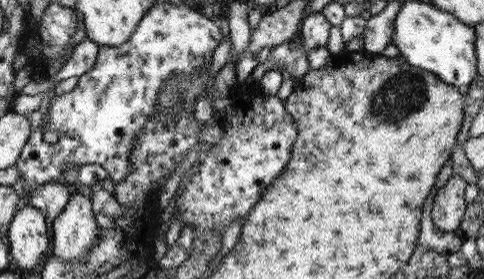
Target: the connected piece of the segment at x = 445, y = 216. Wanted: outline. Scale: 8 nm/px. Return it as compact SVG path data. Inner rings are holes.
M451 174L448 181L437 190L433 209L432 221L440 229L446 232L457 232L459 224L465 213L465 179L460 174Z

